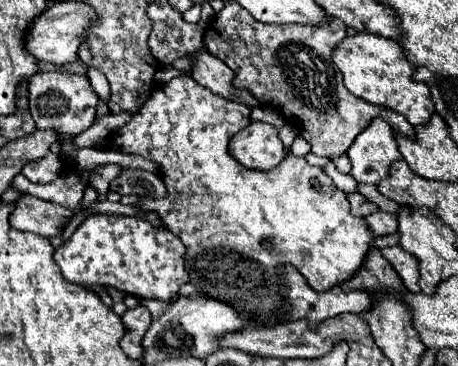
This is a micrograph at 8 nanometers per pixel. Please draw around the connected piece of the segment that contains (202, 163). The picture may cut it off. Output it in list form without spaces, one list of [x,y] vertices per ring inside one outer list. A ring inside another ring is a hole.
[[[181,75],[159,85],[151,93],[139,113],[135,113],[115,137],[109,137],[109,150],[143,155],[161,165],[161,179],[165,181],[169,195],[159,201],[143,197],[139,207],[145,211],[157,211],[165,227],[185,243],[189,277],[197,291],[253,313],[259,323],[269,323],[273,313],[279,311],[277,303],[281,303],[275,271],[277,265],[293,263],[307,283],[321,293],[349,279],[361,267],[361,261],[373,243],[373,235],[363,219],[351,215],[345,193],[337,187],[333,189],[333,181],[323,169],[307,165],[305,159],[287,153],[279,167],[271,171],[251,171],[241,167],[241,163],[229,153],[229,141],[235,133],[245,129],[249,121],[249,105],[213,95],[191,77]],[[265,237],[273,241],[273,249],[261,245],[261,239]]]

